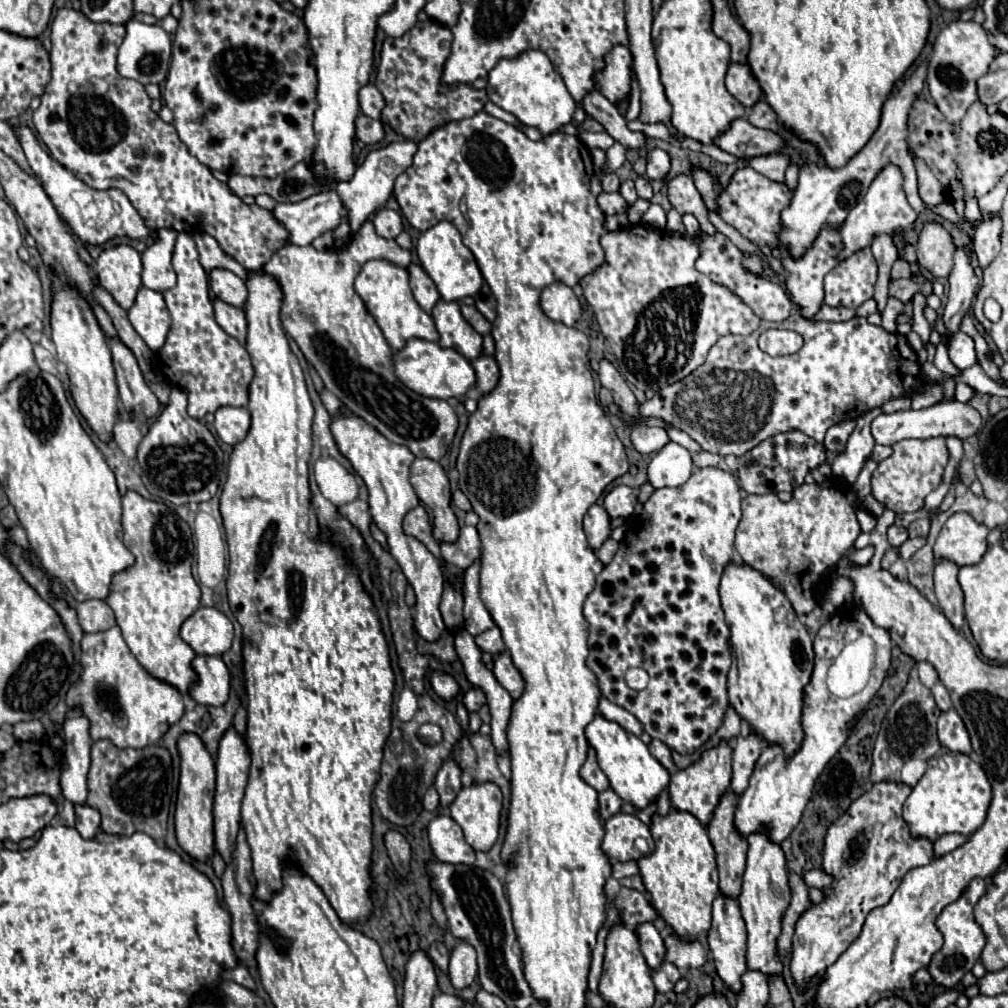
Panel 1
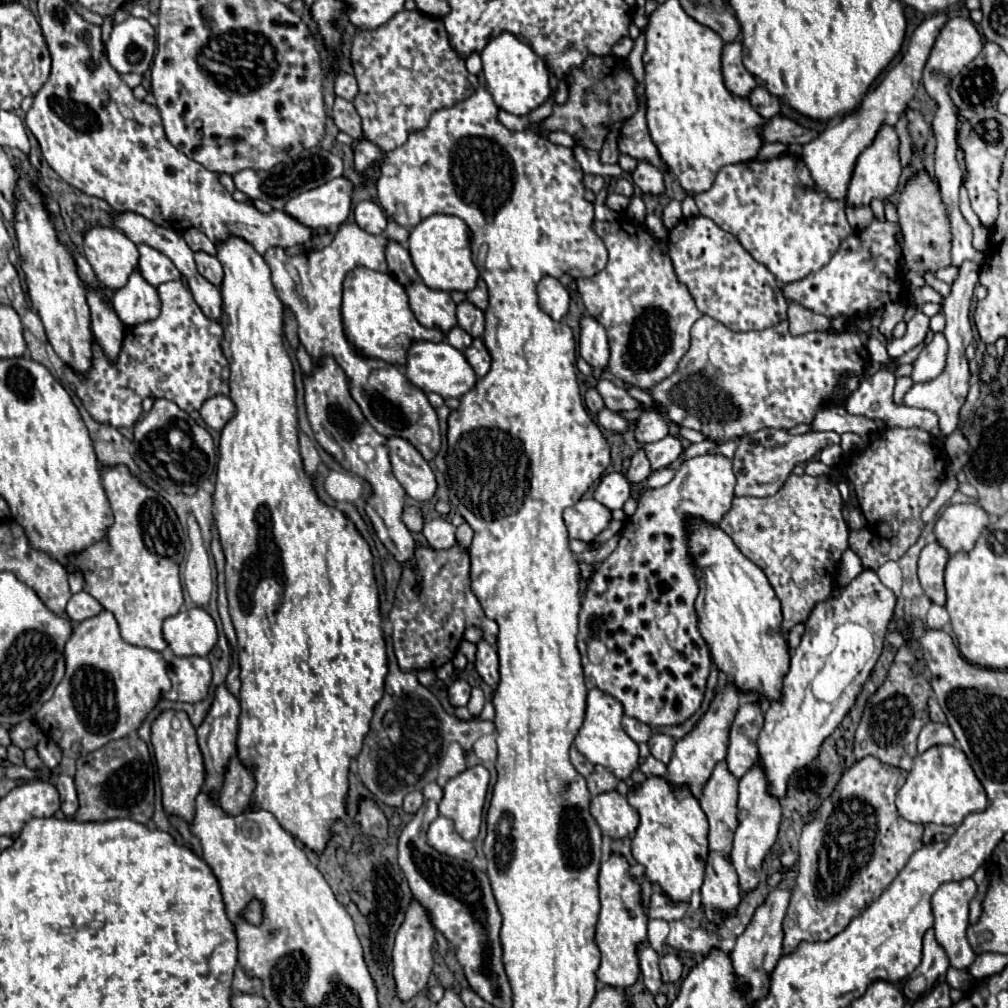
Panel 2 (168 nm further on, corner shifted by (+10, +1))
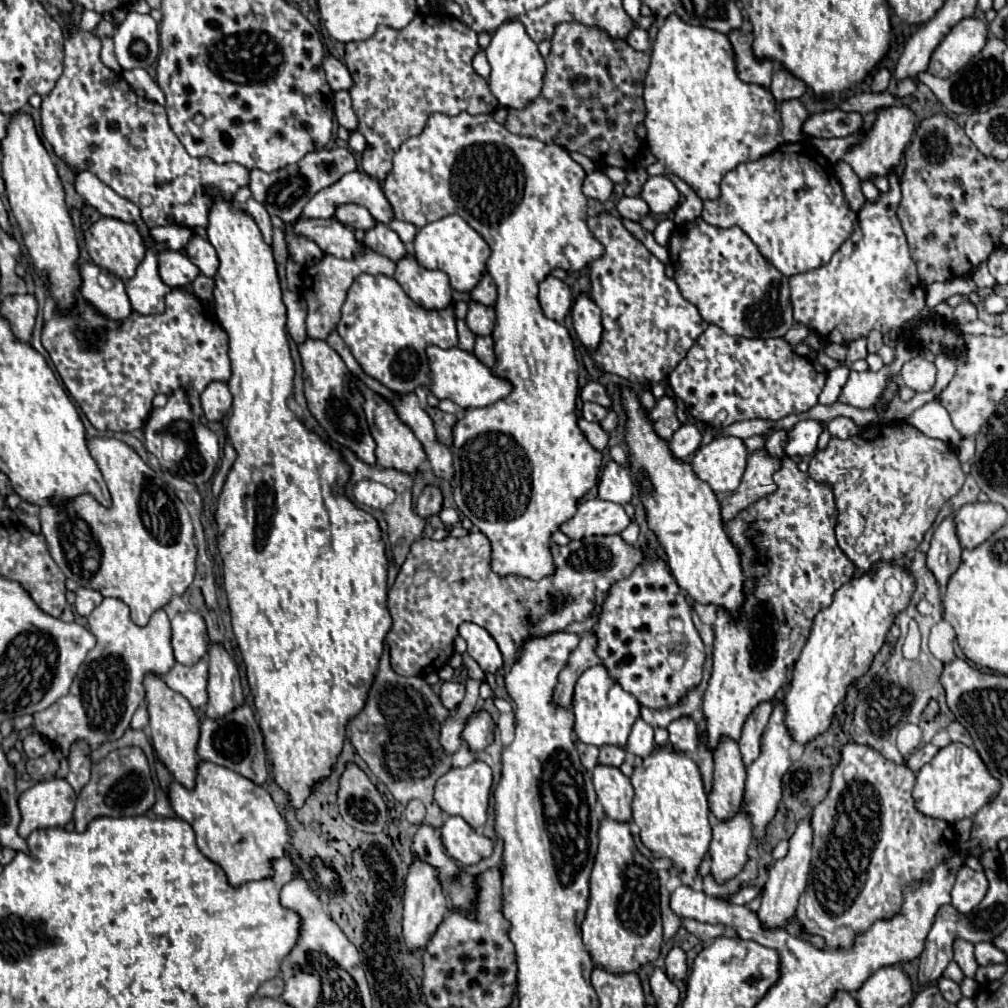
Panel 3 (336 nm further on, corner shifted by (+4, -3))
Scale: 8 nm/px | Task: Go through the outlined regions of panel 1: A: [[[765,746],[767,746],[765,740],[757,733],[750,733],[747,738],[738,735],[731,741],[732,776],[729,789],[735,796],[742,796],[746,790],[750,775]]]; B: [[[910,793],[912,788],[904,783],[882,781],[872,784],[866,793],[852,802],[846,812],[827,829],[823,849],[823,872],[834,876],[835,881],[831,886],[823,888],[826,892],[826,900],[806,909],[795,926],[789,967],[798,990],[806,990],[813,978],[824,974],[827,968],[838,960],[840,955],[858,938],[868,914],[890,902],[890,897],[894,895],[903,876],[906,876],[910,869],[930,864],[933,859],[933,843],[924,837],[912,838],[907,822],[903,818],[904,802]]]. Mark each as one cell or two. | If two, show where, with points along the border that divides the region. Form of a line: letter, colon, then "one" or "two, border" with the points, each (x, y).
A: one
B: one

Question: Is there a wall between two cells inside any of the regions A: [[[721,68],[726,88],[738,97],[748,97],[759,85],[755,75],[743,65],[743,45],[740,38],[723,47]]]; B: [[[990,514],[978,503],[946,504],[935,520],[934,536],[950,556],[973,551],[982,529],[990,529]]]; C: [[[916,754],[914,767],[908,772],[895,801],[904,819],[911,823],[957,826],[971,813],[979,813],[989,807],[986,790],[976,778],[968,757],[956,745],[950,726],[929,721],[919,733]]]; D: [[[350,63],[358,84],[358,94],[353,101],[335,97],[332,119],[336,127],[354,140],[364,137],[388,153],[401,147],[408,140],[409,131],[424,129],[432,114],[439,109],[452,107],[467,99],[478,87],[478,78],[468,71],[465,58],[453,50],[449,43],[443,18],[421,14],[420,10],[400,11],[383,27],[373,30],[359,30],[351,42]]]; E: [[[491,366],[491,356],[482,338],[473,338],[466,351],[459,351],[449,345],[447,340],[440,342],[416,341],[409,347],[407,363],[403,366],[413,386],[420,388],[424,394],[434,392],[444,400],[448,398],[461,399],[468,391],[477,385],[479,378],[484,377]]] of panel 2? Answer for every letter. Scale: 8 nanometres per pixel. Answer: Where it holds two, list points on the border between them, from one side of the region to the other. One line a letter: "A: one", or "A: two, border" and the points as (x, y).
A: one
B: one
C: two, border (955, 744), (935, 744), (917, 754)
D: two, border (351, 101), (360, 117), (363, 136)
E: two, border (463, 351), (465, 359), (478, 378)

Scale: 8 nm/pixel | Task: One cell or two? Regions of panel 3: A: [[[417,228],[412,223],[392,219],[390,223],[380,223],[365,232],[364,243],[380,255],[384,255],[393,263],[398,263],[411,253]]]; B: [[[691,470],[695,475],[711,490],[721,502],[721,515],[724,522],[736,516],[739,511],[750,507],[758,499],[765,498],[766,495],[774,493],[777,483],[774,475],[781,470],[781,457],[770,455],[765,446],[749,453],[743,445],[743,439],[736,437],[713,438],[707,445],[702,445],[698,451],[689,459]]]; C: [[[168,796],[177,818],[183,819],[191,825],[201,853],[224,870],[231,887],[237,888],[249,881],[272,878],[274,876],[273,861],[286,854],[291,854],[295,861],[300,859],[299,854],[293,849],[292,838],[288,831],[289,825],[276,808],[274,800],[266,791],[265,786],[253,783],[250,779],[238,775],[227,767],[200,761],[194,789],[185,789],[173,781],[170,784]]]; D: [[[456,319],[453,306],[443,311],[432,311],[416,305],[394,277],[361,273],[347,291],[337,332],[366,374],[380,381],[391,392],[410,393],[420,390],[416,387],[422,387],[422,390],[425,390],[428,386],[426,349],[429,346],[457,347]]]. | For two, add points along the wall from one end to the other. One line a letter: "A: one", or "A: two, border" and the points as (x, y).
A: two, border (387, 224), (398, 237), (410, 249)
B: two, border (749, 453), (737, 489), (720, 501)
C: one
D: one

